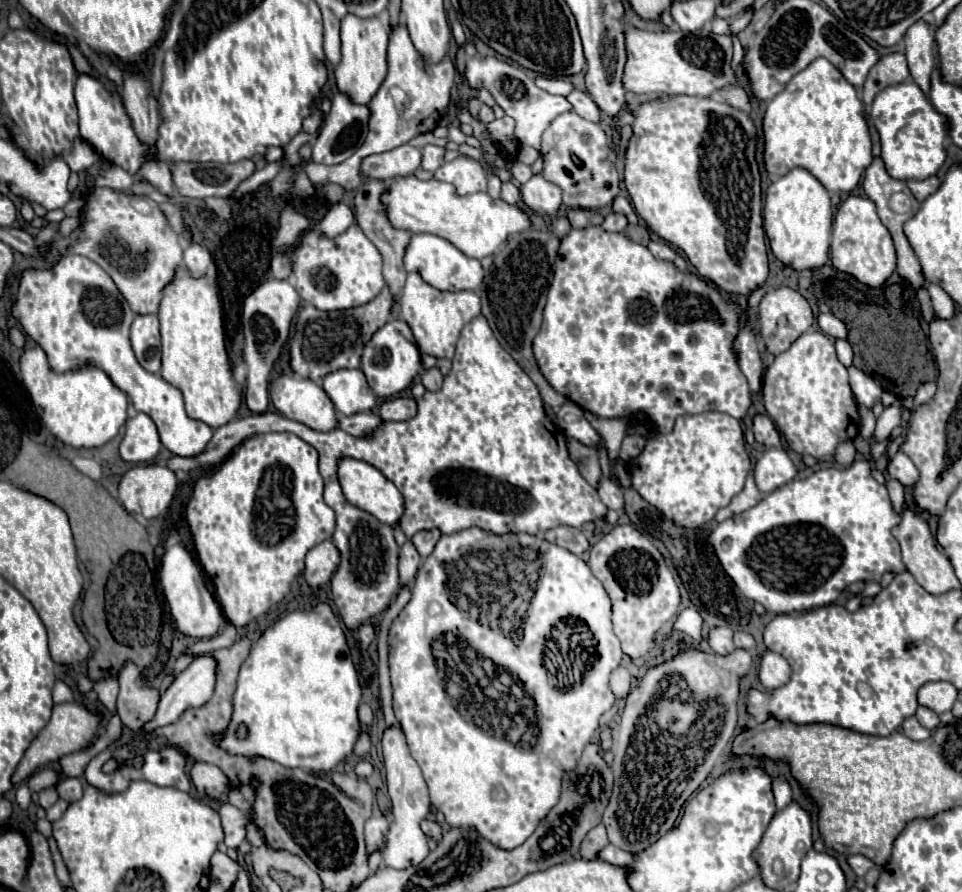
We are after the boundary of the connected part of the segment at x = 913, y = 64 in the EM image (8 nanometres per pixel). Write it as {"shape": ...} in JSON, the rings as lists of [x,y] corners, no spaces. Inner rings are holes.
{"shape":[[[924,21],[914,23],[904,35],[904,45],[910,77],[916,81],[916,85],[920,85],[920,89],[924,89],[924,95],[928,97],[930,75],[936,67],[936,41],[930,27]]]}

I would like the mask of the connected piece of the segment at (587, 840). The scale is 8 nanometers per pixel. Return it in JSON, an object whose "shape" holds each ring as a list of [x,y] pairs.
{"shape":[[[596,825],[594,829],[590,829],[590,833],[584,837],[582,841],[582,847],[580,847],[580,853],[584,859],[594,859],[596,853],[608,845],[608,837],[606,837],[606,829],[604,825]]]}

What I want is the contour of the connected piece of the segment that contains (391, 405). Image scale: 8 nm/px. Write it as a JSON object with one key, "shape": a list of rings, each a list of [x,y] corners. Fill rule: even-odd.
{"shape":[[[394,397],[382,403],[380,407],[380,417],[384,421],[408,421],[416,417],[418,405],[412,397]]]}

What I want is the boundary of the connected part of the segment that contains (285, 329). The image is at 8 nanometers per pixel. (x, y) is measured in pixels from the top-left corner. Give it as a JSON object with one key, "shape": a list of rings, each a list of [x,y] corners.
{"shape":[[[268,279],[260,283],[244,301],[242,301],[242,331],[244,331],[244,359],[248,365],[246,377],[246,405],[252,413],[264,413],[268,409],[268,385],[274,363],[278,361],[288,335],[292,319],[298,311],[300,297],[290,281]]]}

